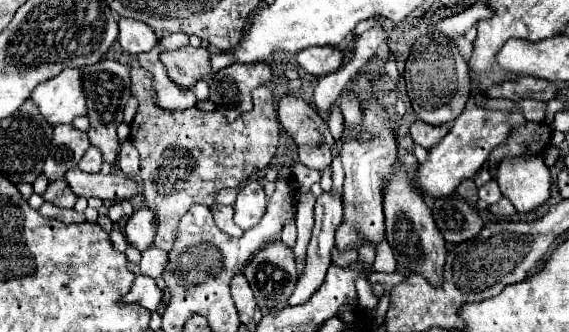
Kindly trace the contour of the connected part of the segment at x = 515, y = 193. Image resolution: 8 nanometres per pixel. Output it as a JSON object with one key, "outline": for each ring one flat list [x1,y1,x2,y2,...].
{"outline":[[533,155,533,157,505,157,505,161,501,161,501,165,497,167,497,175,495,175,499,189,505,197,511,199,511,203,515,205,517,211,529,211,533,207,543,205,549,199,549,189,551,189,551,175,549,169,543,163,543,157]]}

